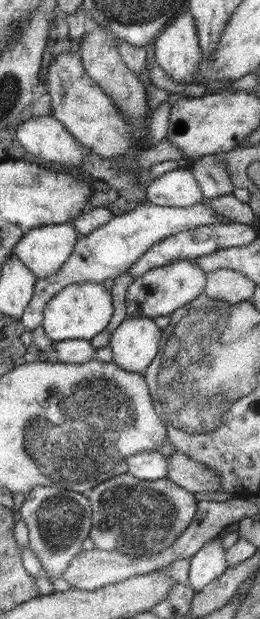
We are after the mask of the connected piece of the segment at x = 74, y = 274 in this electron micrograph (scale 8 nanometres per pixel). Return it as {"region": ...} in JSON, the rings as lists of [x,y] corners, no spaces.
{"region":[[[206,199],[188,208],[157,206],[148,202],[126,214],[114,215],[107,224],[78,240],[68,261],[58,272],[37,280],[34,294],[20,318],[22,324],[32,330],[42,325],[43,312],[48,301],[66,286],[86,282],[103,284],[108,279],[114,281],[118,276],[126,273],[156,243],[180,232],[200,226],[212,226],[212,224],[230,224],[230,222],[216,215]]]}

